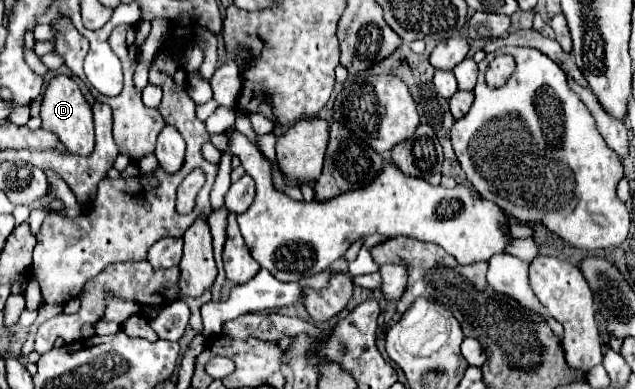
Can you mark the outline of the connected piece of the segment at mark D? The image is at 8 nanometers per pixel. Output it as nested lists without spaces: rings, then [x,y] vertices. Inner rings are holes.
[[[54,76],[44,92],[42,100],[42,128],[58,134],[60,142],[66,146],[68,152],[88,156],[94,150],[94,126],[92,126],[92,108],[84,100],[78,84],[70,76]]]

